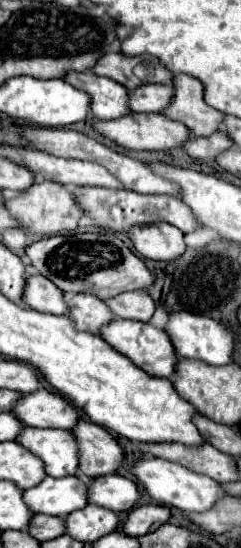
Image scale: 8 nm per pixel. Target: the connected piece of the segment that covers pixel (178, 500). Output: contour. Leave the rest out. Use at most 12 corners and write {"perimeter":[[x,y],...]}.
{"perimeter":[[163,458],[133,474],[159,504],[187,514],[225,498],[221,482]]}

